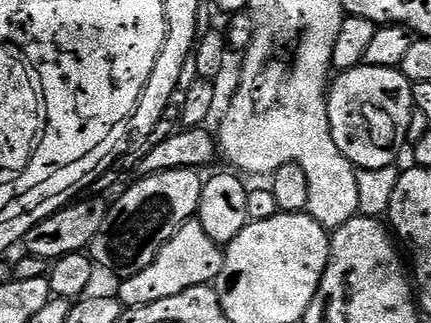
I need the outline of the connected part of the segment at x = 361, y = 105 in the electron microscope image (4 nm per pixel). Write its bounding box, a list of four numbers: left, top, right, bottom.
[326,63,414,170]

